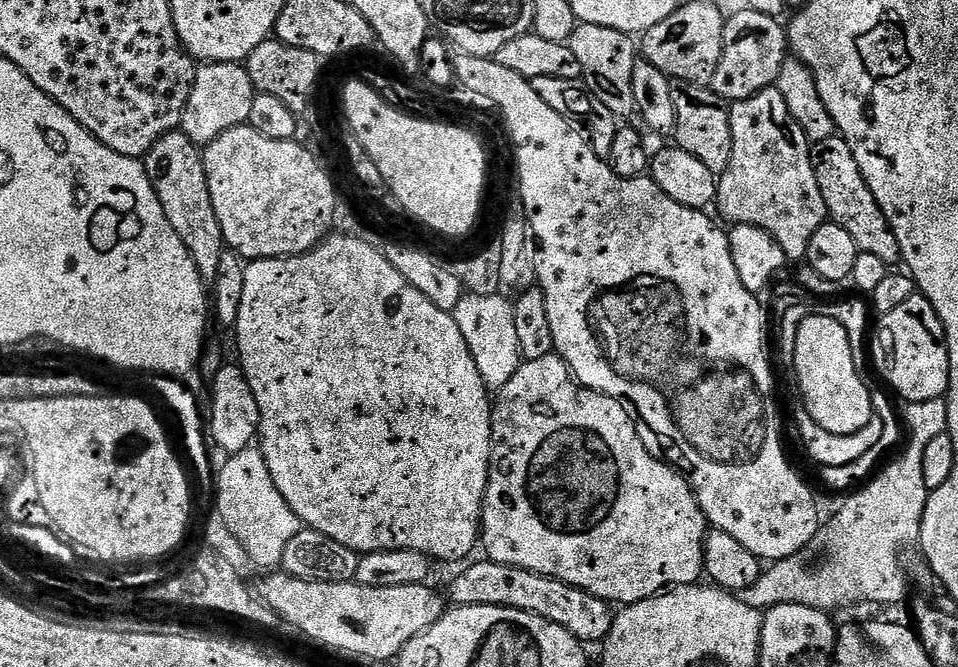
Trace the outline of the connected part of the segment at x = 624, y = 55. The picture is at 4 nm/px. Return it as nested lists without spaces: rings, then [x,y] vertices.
[[[579,23],[567,45],[573,51],[574,58],[578,60],[581,79],[595,97],[617,118],[633,115],[636,104],[631,86],[632,70],[638,59],[635,39],[629,33],[611,30],[606,26]]]

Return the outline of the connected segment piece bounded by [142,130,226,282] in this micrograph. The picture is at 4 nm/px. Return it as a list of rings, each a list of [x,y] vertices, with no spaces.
[[[179,130],[168,132],[143,157],[142,163],[150,178],[150,186],[154,186],[154,194],[158,194],[158,202],[162,202],[162,210],[166,210],[166,218],[170,218],[170,226],[178,233],[182,246],[190,250],[190,258],[194,258],[194,266],[198,266],[198,274],[206,282],[211,282],[214,274],[218,274],[218,261],[226,251],[222,226],[218,226],[218,214],[214,214],[214,202],[210,198],[210,182],[206,182],[206,166],[204,154],[198,145]]]

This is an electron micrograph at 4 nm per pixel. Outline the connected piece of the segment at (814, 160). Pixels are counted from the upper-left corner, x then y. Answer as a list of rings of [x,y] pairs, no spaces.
[[[833,137],[824,138],[817,143],[815,141],[811,145],[811,166],[814,168],[819,190],[822,191],[829,219],[852,236],[859,252],[873,254],[886,265],[894,266],[894,263],[901,261],[898,240],[886,222],[873,192],[869,190],[868,183],[862,178],[849,144],[843,137]]]

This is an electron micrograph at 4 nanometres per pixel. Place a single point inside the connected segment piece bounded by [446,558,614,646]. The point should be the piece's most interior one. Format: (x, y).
(487, 583)

